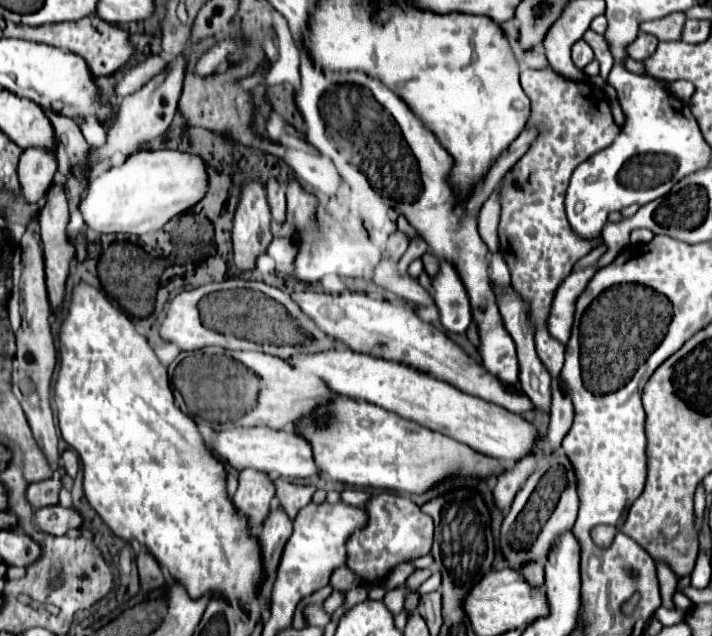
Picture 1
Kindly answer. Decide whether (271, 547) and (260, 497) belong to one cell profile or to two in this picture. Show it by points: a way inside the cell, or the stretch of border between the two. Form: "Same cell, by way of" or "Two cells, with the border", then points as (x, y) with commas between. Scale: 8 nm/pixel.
Two cells, with the border (256, 532), (257, 528), (260, 528), (260, 525), (266, 520), (268, 513), (270, 513), (273, 502), (276, 501)

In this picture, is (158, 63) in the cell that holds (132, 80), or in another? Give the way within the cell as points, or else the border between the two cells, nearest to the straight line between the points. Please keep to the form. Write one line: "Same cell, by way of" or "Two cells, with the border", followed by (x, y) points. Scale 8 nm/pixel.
Same cell, by way of (145, 72)

